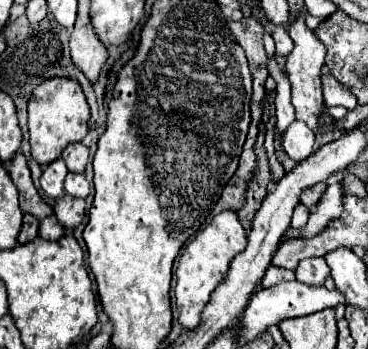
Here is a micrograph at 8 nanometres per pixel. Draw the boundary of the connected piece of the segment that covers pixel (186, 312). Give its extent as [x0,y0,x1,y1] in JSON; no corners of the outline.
[174,209,246,329]

